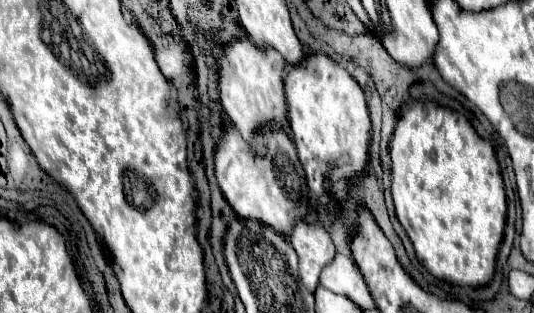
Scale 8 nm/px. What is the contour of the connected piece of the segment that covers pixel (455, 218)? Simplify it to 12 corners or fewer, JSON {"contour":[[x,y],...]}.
{"contour":[[432,99],[390,143],[396,217],[438,279],[492,279],[494,149]]}

